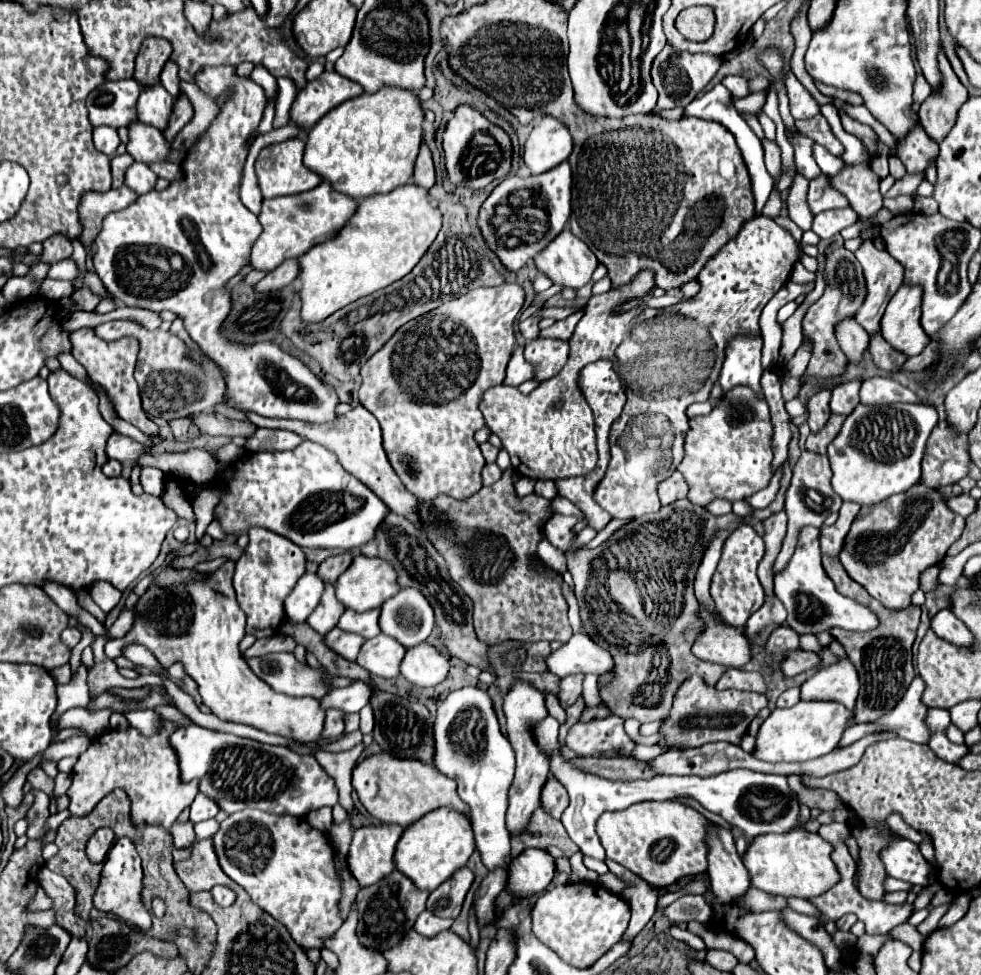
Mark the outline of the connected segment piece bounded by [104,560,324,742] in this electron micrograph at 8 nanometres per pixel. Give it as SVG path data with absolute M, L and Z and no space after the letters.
M228 560L216 572L202 574L202 580L188 580L188 582L172 584L168 588L164 588L156 582L150 584L148 590L134 604L132 630L122 640L110 640L105 645L104 652L108 658L116 658L116 656L120 656L122 646L126 646L130 642L138 642L138 644L146 646L160 660L160 664L164 668L168 668L174 662L182 662L186 674L198 684L204 704L218 718L248 724L248 726L254 726L264 732L296 738L300 742L318 742L322 726L324 726L324 710L318 706L318 700L310 698L310 696L296 698L296 696L286 696L286 694L274 692L270 686L266 686L266 682L258 680L258 676L254 676L250 672L250 668L246 666L246 660L242 658L242 654L238 650L238 642L244 638L246 616L242 614L242 610L236 602L236 594L234 594L234 586L232 586L234 566L236 566L236 562Z

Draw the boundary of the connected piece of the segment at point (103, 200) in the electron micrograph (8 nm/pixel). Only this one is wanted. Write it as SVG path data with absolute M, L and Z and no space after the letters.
M126 186L120 188L110 188L106 192L86 192L80 198L80 224L82 224L82 232L78 234L78 242L86 248L86 266L90 272L96 273L92 262L92 244L94 238L98 236L100 228L102 228L102 220L106 214L116 212L126 208L130 202L134 202L134 198L138 198L138 194L134 194L132 190L128 190Z

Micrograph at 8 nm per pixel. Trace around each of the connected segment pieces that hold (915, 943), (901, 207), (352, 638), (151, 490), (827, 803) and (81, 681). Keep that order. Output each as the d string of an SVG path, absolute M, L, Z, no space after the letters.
M905 922L891 930L890 935L895 938L906 942L912 946L914 951L921 951L925 938L916 930L916 927Z
M898 196L898 198L886 198L884 200L884 206L894 214L894 216L898 216L898 214L908 214L908 212L912 212L914 210L914 198L912 196Z
M332 628L328 634L324 634L324 644L336 652L338 656L354 662L358 656L358 650L362 646L362 636L358 634L350 634L350 632L342 632L338 628Z
M146 466L146 468L140 470L140 480L142 480L146 494L162 496L162 488L164 488L164 480L166 480L166 474L162 470Z
M790 776L790 788L798 794L800 804L806 804L808 808L818 808L818 810L828 811L842 808L842 802L838 798L838 794L834 794L832 790L814 790L808 788L800 776Z
M84 664L78 668L78 674L76 674L76 678L72 680L72 682L68 682L68 684L58 684L56 686L56 696L58 696L58 706L56 706L56 710L54 710L54 714L52 714L52 718L50 718L50 730L52 730L52 738L56 738L58 736L58 732L60 732L60 728L58 728L58 720L60 720L60 716L66 712L66 710L70 710L70 708L74 708L74 706L80 706L82 702L88 702L88 686L86 686L86 674L88 674L88 670L84 668Z

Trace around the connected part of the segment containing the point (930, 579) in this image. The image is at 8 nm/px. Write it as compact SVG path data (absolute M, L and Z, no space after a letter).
M930 566L930 568L926 568L926 570L920 574L920 588L922 588L924 592L932 592L932 590L936 590L936 588L940 586L940 582L938 582L938 572L940 572L938 566Z

